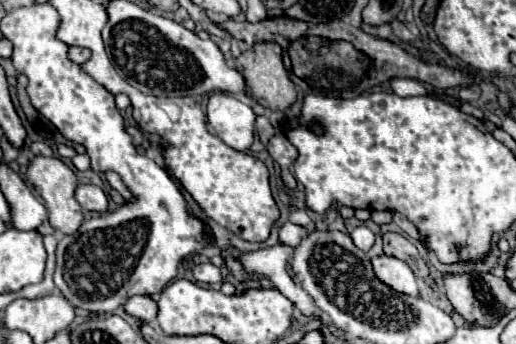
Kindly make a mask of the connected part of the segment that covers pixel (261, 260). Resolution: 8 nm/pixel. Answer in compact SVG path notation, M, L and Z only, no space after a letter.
M277 242L273 248L265 248L265 250L257 250L241 256L241 262L249 272L269 278L269 280L263 280L265 288L281 290L303 314L319 316L319 310L313 306L309 294L305 294L305 290L297 286L285 272L285 264L287 264L287 258L291 258L291 254L293 254L291 246Z

